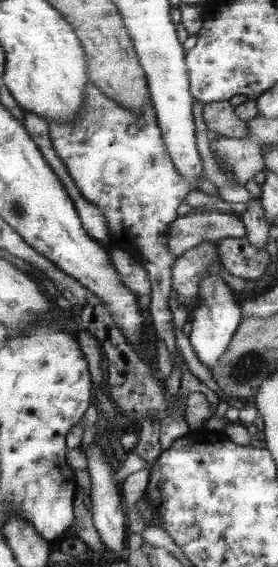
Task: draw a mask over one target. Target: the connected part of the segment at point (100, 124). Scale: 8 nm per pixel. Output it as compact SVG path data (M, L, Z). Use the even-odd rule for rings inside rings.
M88 80L83 87L83 103L73 119L73 123L47 123L51 145L61 163L65 166L67 174L79 193L87 202L97 206L105 214L111 246L131 251L147 272L150 283L150 299L147 312L151 316L151 325L155 327L157 337L163 340L168 353L175 353L175 336L171 329L172 314L167 310L167 296L171 291L171 266L175 257L167 251L165 236L169 224L179 216L178 207L181 199L189 192L189 185L182 180L175 169L174 162L165 151L166 145L162 141L162 131L159 129L152 105L147 105L139 115L133 111L122 109L115 101L105 97L93 87Z

